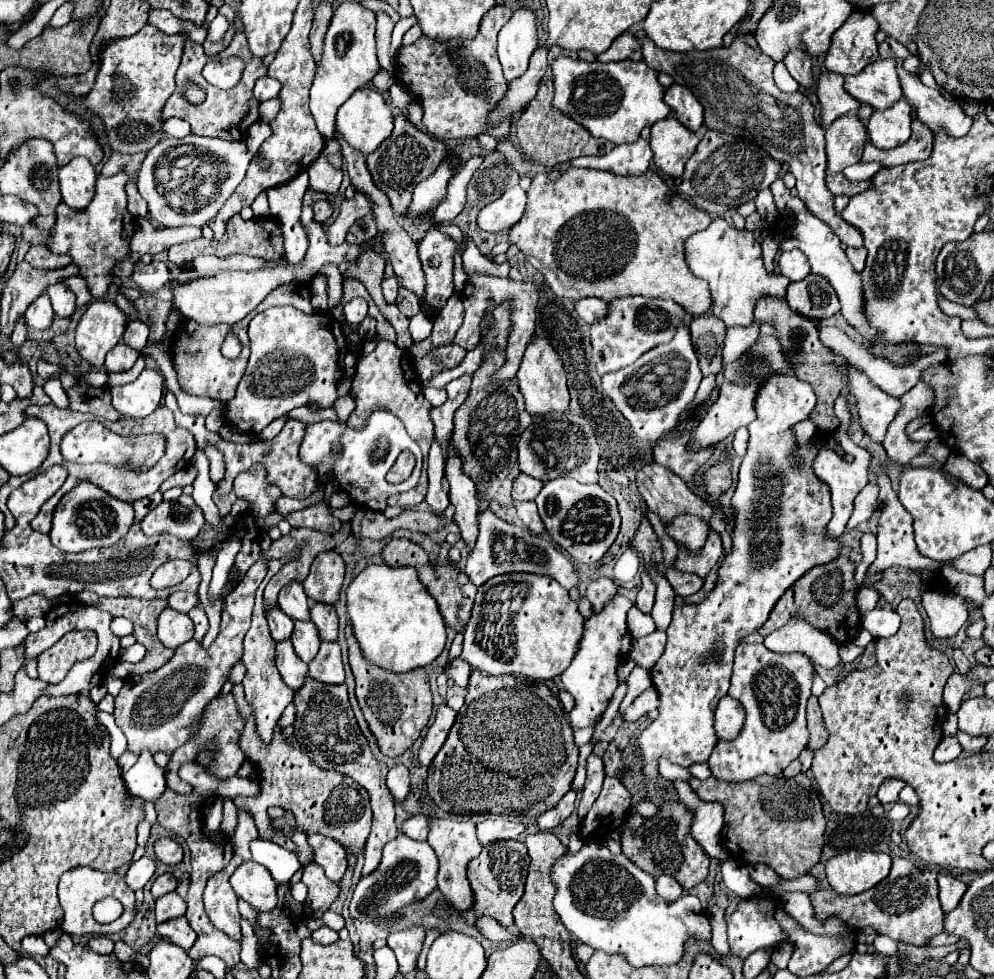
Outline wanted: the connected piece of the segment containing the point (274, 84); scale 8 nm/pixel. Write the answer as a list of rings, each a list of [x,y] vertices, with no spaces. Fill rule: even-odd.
[[[265,76],[265,78],[261,78],[261,80],[255,82],[253,94],[255,94],[255,98],[257,98],[259,102],[265,102],[265,100],[277,98],[277,96],[279,96],[279,88],[281,88],[281,84],[279,84],[277,80]]]

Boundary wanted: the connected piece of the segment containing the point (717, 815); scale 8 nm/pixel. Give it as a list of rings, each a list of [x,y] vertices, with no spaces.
[[[675,782],[675,790],[679,800],[687,804],[687,810],[693,814],[691,836],[709,856],[721,862],[727,860],[729,852],[723,844],[723,838],[719,836],[723,828],[723,806],[719,802],[703,802],[687,782]]]

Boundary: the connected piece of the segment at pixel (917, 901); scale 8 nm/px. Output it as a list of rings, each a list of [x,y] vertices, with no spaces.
[[[893,858],[893,866],[889,876],[873,886],[867,892],[855,896],[837,896],[827,884],[821,880],[821,890],[813,894],[811,902],[817,908],[817,916],[837,916],[845,920],[851,928],[861,930],[865,926],[873,926],[879,934],[885,934],[893,940],[911,942],[923,946],[931,936],[943,932],[943,910],[937,898],[937,872],[919,870],[911,860]]]

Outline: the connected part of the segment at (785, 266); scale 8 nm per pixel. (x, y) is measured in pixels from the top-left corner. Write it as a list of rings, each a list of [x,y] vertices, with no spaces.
[[[789,250],[779,256],[779,270],[789,280],[803,280],[811,268],[807,262],[807,256],[801,250]]]

